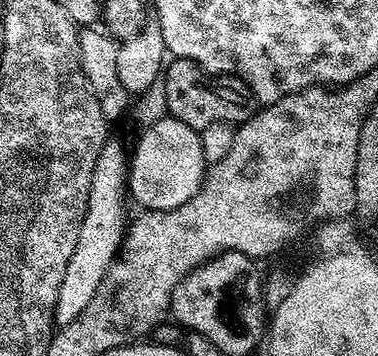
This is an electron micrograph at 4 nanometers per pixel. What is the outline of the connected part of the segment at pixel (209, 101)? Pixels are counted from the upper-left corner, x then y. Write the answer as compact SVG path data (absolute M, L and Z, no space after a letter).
M172 59L166 65L161 79L165 82L165 102L169 116L191 128L202 130L214 123L238 126L257 111L255 95L246 84L234 76L213 76L192 60Z

